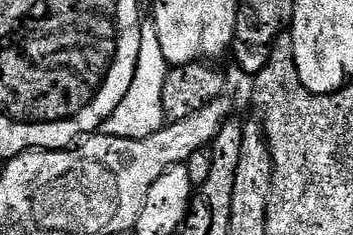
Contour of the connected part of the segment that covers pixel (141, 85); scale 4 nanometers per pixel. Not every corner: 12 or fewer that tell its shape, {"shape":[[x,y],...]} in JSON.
{"shape":[[152,18],[141,22],[127,96],[100,134],[142,140],[165,124],[169,64]]}

